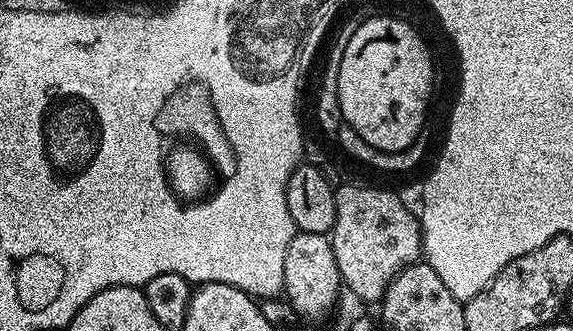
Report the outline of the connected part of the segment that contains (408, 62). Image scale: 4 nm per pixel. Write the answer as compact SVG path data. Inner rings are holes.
M411 22L406 26L369 24L358 28L346 45L341 59L340 75L333 83L334 93L341 104L344 123L351 126L365 143L373 144L373 148L385 152L395 153L408 149L424 133L423 121L427 122L429 118L436 63L432 59L429 46L427 48L422 36L415 30L416 27Z

